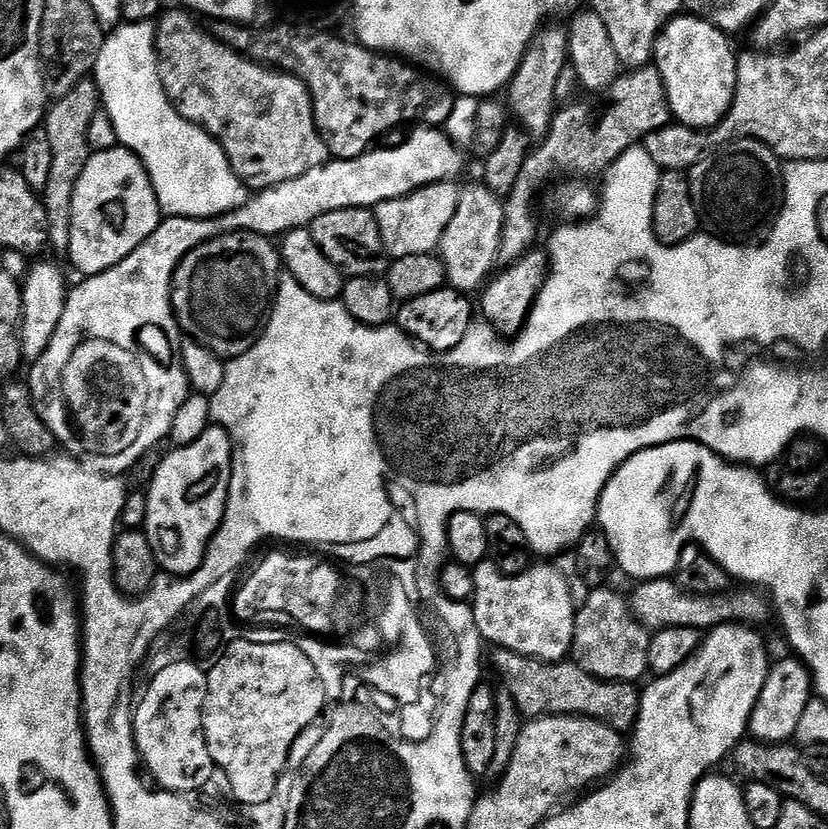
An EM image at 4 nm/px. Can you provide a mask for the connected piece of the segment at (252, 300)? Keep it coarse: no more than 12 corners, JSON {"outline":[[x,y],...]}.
{"outline":[[267,236],[184,255],[181,333],[221,358],[266,330],[281,275]]}

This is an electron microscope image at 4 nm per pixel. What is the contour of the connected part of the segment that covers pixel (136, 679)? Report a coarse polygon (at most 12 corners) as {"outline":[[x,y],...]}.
{"outline":[[142,658],[130,722],[156,793],[200,792],[214,762],[198,722],[202,674]]}

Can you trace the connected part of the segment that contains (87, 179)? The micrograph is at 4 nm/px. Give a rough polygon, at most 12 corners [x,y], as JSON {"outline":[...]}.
{"outline":[[93,151],[74,188],[67,259],[81,277],[160,225],[144,163]]}

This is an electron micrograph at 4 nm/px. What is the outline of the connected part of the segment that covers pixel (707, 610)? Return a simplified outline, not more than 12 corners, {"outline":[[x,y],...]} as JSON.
{"outline":[[665,577],[630,598],[654,632],[729,623],[760,626],[769,597],[756,590],[694,595]]}

